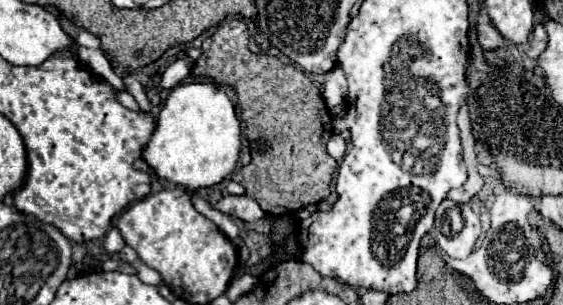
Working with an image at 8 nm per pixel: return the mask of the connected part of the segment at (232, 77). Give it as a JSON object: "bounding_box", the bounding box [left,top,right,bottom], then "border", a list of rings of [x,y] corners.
{"bounding_box":[195,20,337,216],"border":[[[231,20],[203,42],[203,54],[195,64],[195,74],[211,76],[217,84],[233,86],[239,96],[241,118],[247,126],[247,138],[251,144],[251,162],[235,172],[231,178],[245,188],[245,194],[255,198],[269,216],[281,216],[295,212],[307,204],[317,204],[329,196],[329,184],[337,162],[327,154],[325,140],[333,134],[329,112],[321,90],[295,66],[283,64],[275,56],[257,56],[249,50],[247,26],[241,20]]]}

